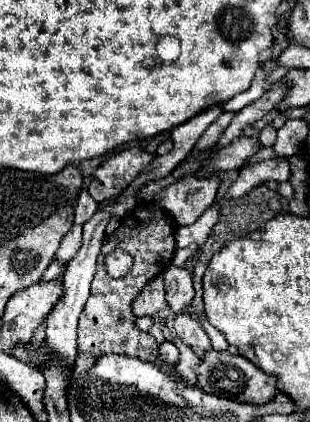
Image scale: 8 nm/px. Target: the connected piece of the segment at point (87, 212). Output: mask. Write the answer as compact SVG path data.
M81 191L79 201L77 201L77 207L75 207L75 223L83 225L87 219L93 217L93 213L97 211L97 207L99 207L97 201L93 201L87 191Z

